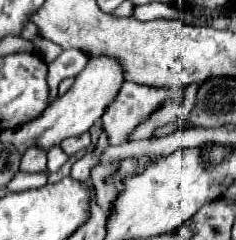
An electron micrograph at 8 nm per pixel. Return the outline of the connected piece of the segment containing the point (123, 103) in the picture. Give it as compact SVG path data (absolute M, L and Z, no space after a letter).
M125 81L115 103L101 117L109 143L111 145L125 143L131 131L137 125L141 125L151 113L155 113L155 109L159 109L167 101L181 101L181 99L183 95L175 89L147 87Z

